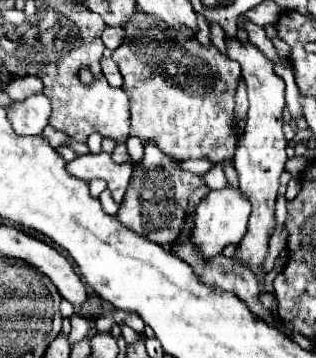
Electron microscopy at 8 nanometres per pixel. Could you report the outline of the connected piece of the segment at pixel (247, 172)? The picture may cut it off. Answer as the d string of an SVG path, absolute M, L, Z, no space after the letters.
M225 36L227 42L227 56L241 64L241 78L247 86L249 96L249 114L247 114L247 126L245 134L239 138L237 150L235 150L235 170L239 174L239 190L251 200L253 212L249 218L249 228L243 240L237 244L235 260L249 266L253 272L259 272L267 252L269 252L269 236L275 228L275 198L279 188L279 176L283 174L287 154L285 154L285 136L283 136L283 120L281 112L285 108L285 82L275 74L273 62L251 42L243 44L239 38Z

